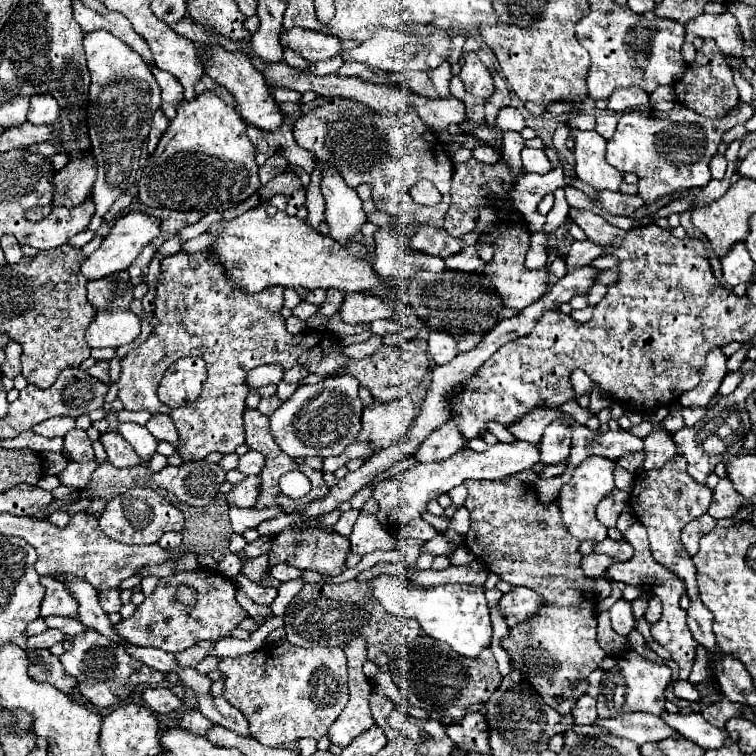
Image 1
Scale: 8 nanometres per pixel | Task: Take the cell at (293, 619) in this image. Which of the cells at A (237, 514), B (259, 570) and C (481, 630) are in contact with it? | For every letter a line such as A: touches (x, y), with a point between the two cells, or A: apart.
A: apart
B: apart
C: touches (390, 612)

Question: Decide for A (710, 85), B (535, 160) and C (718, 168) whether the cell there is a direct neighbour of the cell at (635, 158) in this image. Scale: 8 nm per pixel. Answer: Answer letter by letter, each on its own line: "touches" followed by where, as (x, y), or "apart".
A: touches (706, 116)
B: apart
C: touches (709, 167)

